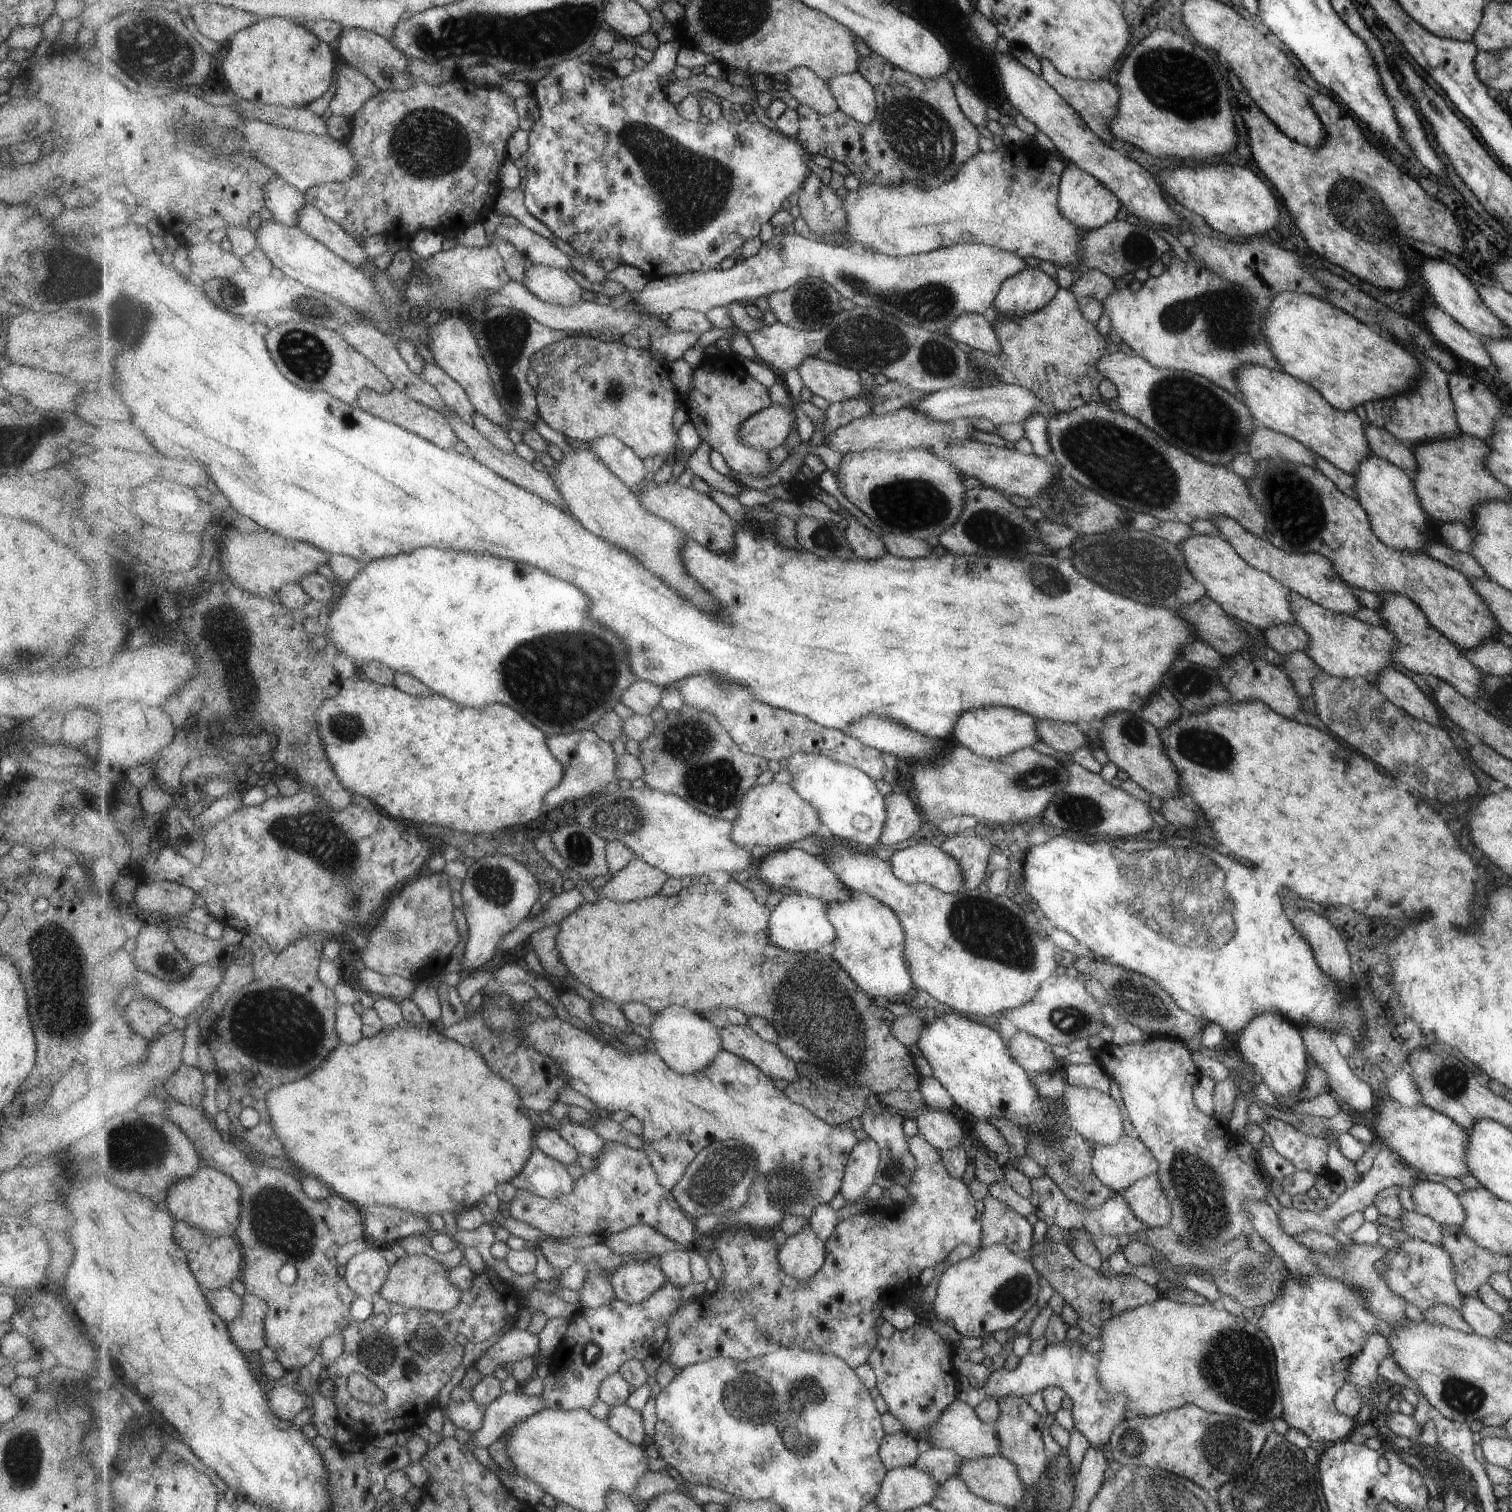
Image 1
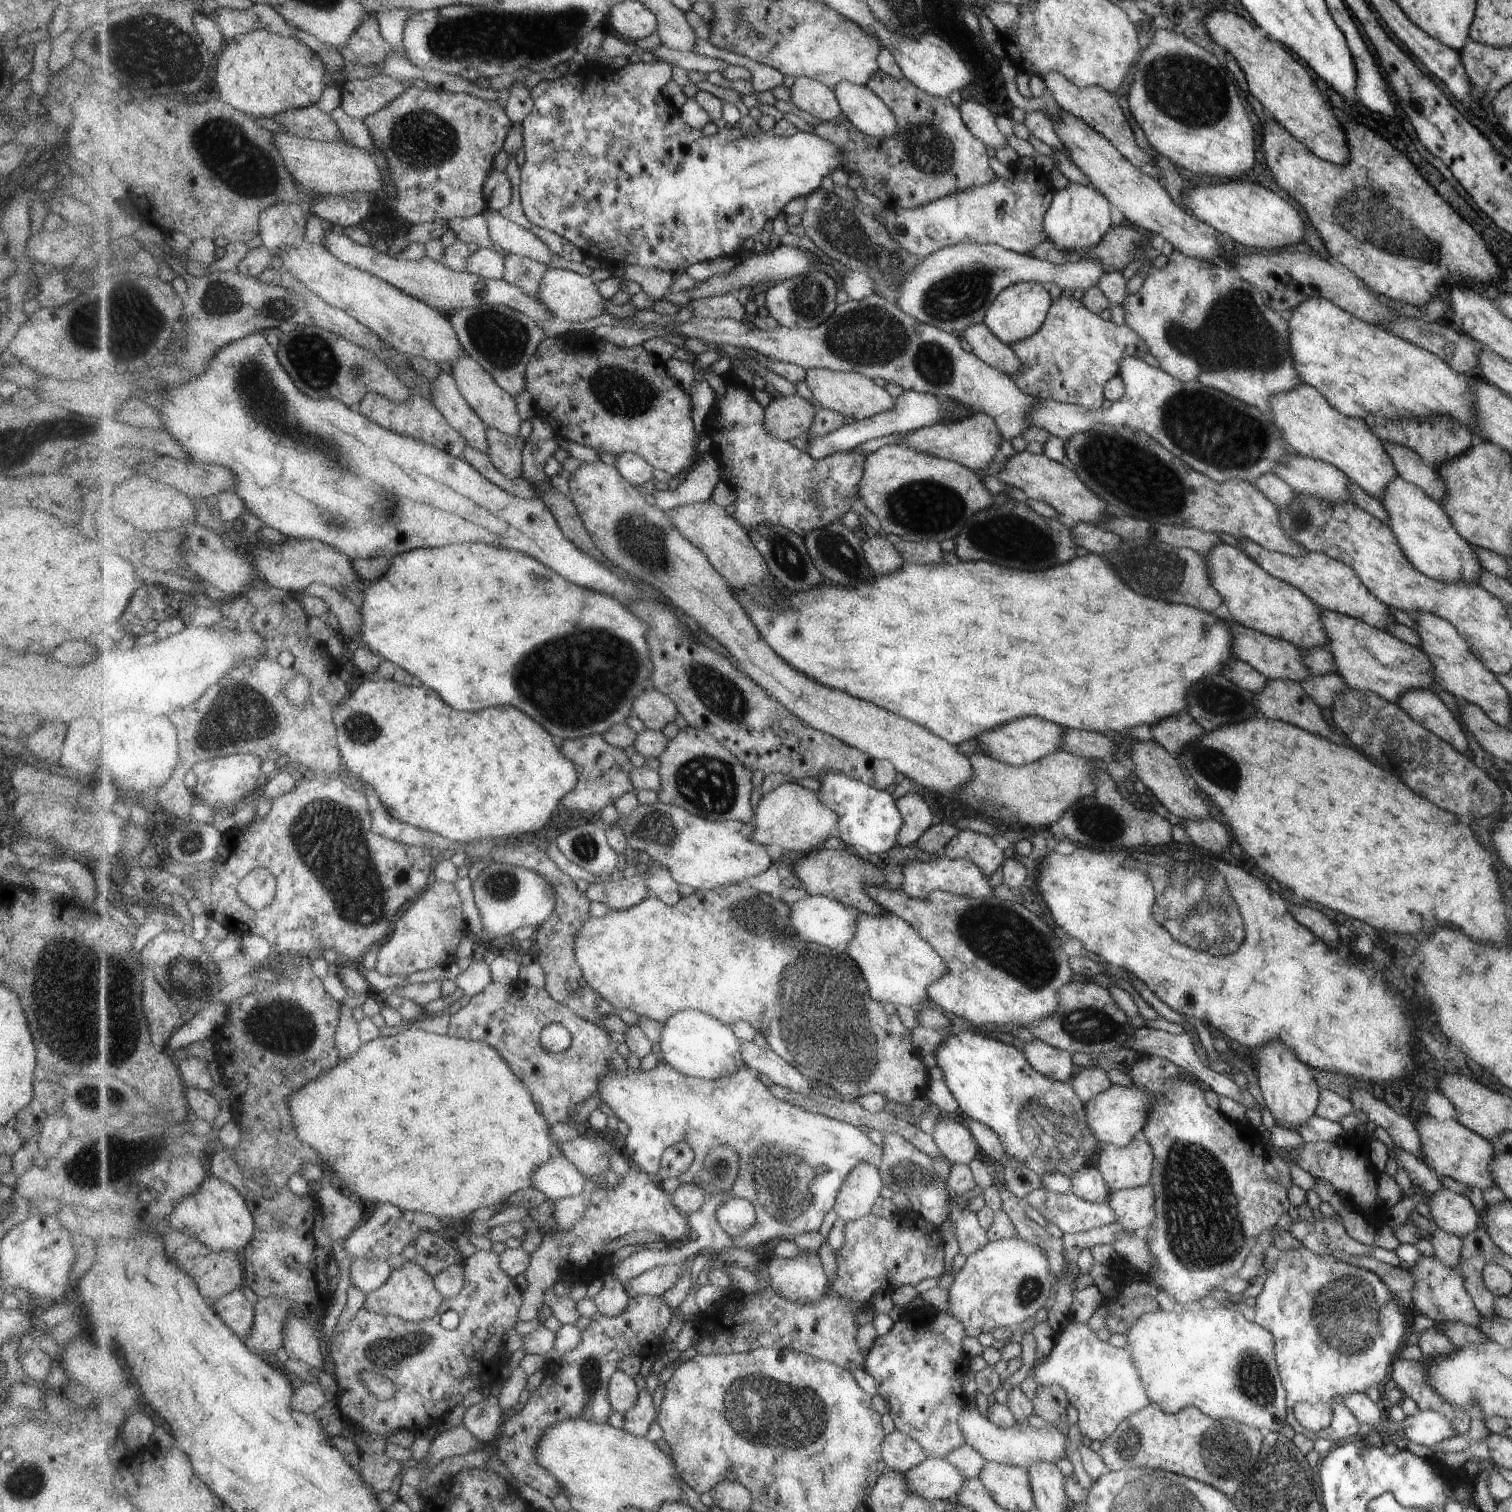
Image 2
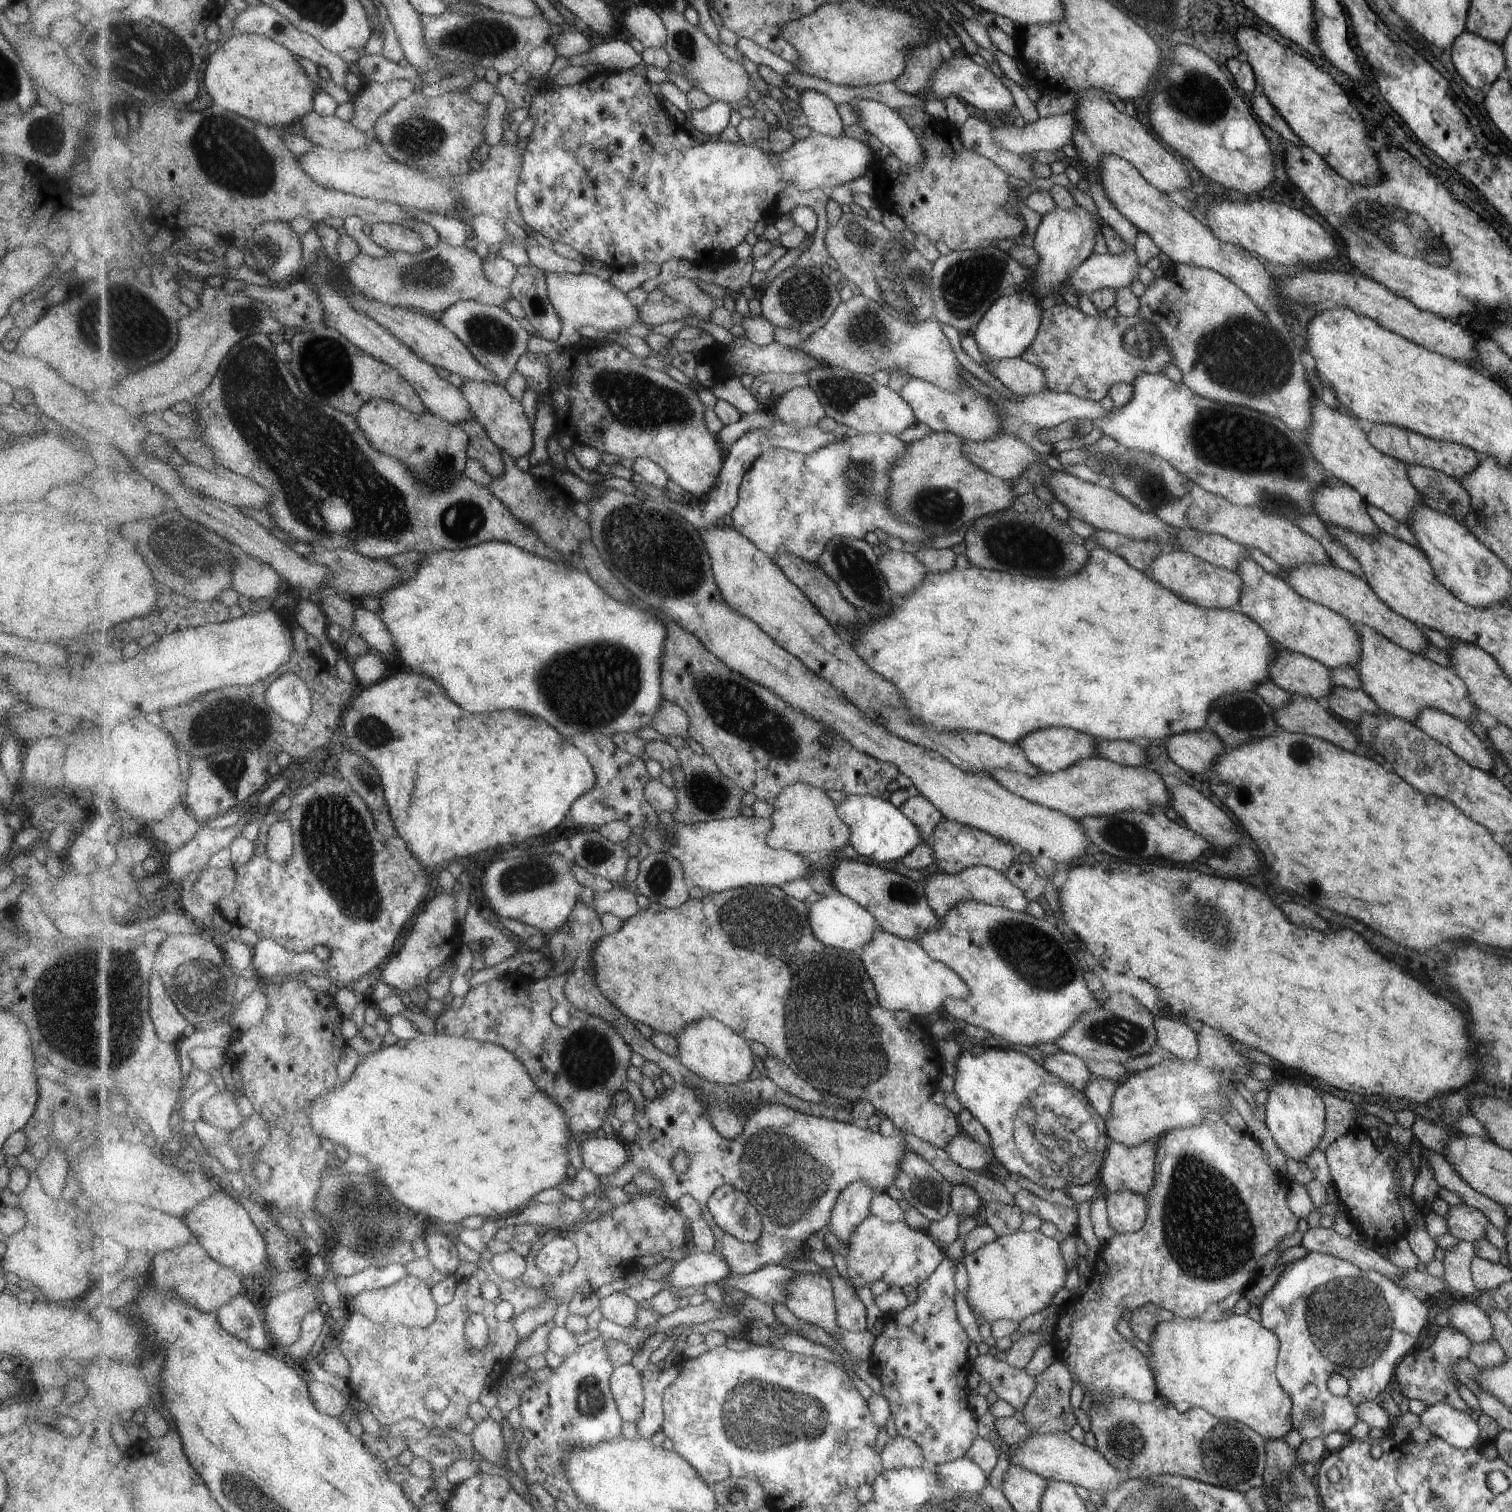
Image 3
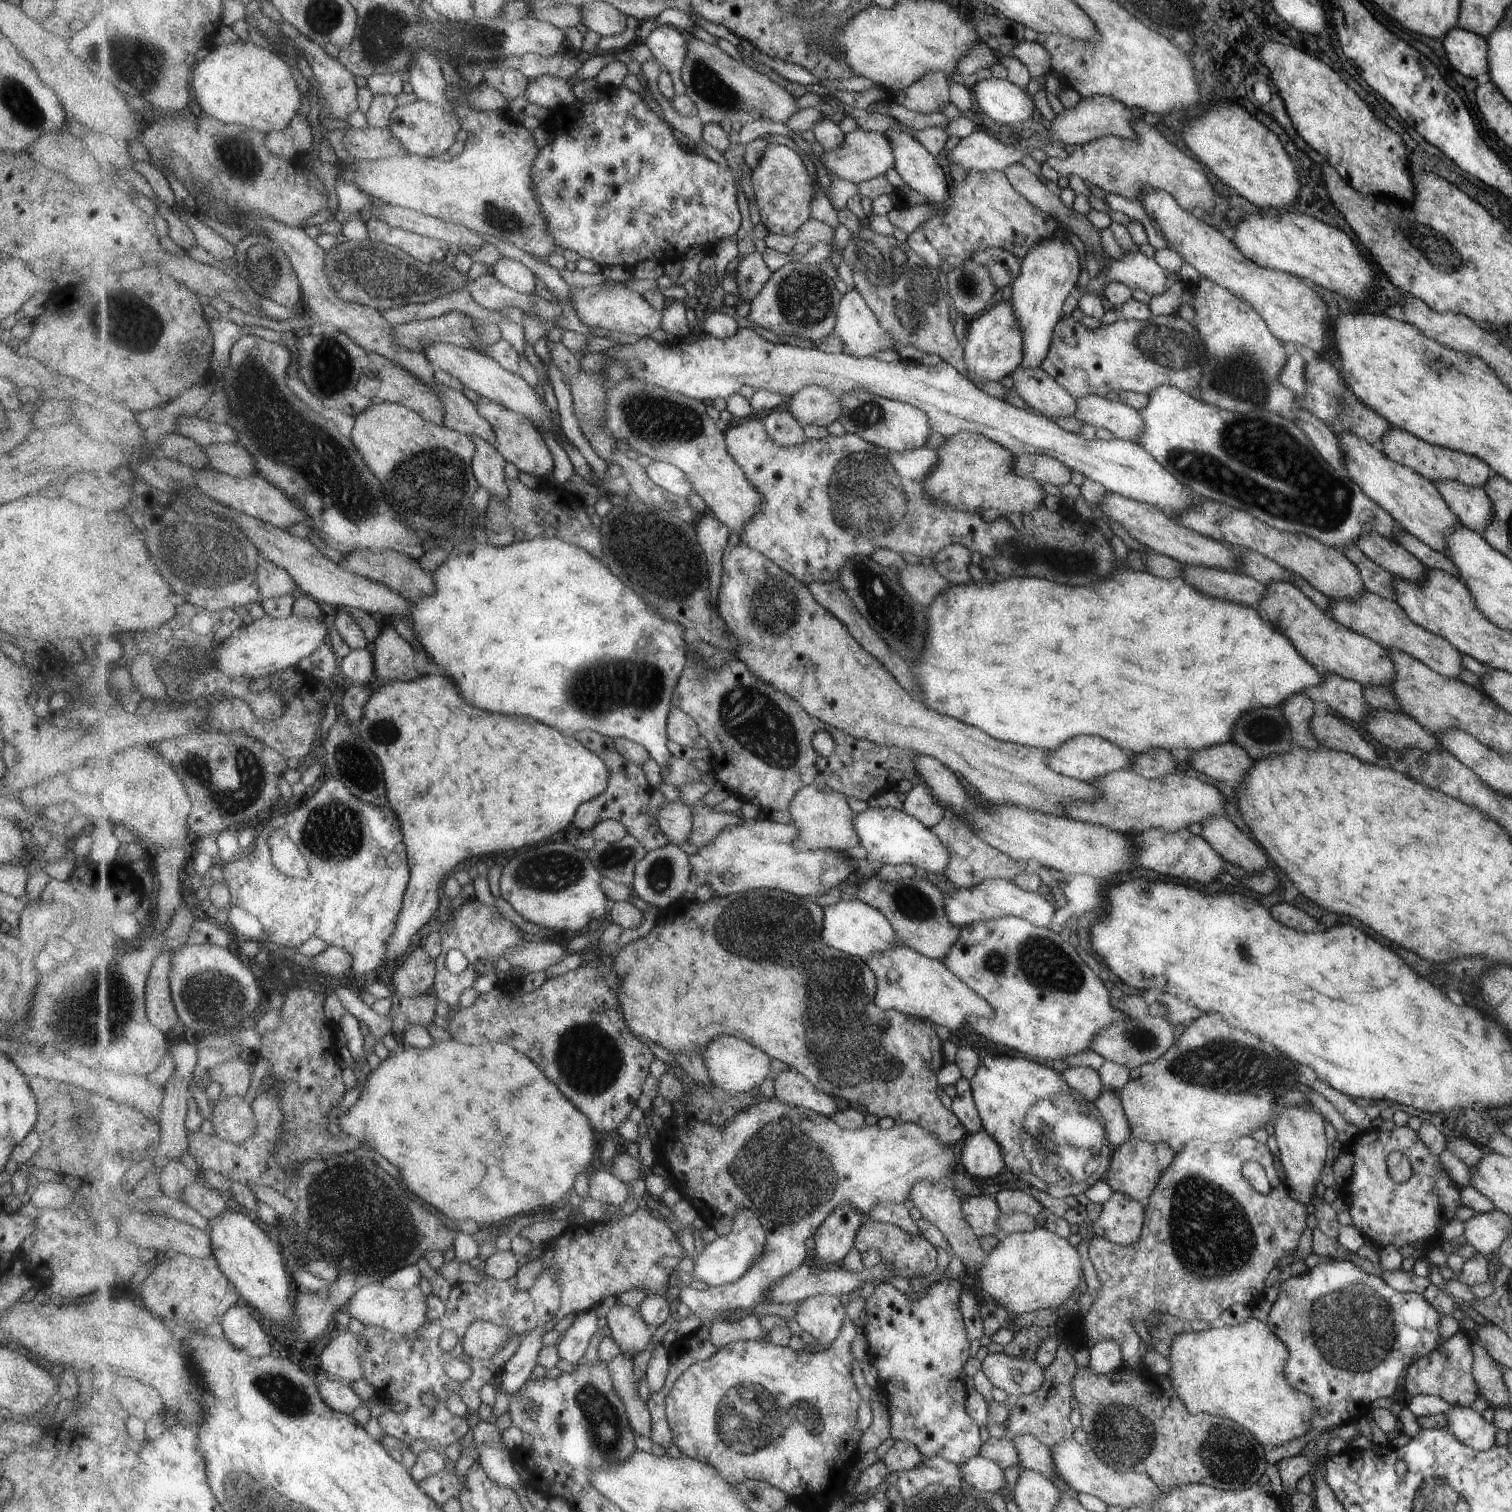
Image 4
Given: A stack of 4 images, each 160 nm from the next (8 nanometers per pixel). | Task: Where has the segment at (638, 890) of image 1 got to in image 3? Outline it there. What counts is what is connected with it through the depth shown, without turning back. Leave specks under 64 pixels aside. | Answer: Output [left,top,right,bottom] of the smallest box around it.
[594,884,641,922]

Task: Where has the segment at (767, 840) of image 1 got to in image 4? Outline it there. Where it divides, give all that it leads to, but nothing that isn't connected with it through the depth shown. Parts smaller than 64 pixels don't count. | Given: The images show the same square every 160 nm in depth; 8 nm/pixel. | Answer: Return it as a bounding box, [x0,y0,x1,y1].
[789,785,861,851]

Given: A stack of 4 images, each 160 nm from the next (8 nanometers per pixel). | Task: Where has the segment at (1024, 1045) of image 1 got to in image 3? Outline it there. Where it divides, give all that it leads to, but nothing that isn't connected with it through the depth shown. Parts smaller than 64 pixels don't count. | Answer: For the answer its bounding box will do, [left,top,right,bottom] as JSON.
[1041,1052,1093,1095]

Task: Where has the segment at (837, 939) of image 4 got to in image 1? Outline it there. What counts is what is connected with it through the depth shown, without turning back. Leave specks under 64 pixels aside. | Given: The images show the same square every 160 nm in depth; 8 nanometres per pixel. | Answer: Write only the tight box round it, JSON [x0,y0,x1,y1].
[770,893,838,953]

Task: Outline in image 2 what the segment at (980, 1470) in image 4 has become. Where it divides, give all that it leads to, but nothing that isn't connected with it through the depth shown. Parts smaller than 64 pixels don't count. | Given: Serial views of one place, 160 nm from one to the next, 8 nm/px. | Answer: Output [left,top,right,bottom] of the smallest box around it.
[906,1458,967,1500]

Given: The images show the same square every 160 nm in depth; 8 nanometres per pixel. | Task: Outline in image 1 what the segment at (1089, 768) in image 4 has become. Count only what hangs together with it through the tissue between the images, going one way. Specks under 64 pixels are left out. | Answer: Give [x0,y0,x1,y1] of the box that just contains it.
[953,708,1039,759]

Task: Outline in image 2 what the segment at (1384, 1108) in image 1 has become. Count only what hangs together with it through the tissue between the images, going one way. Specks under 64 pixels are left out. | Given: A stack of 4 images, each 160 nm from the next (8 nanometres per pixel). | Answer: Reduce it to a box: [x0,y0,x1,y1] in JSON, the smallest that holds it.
[1413,1115,1497,1192]

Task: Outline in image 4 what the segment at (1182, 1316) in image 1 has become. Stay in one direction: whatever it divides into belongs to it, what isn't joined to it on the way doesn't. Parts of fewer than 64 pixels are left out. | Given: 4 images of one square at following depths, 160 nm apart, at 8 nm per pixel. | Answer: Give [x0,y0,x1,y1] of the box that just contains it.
[1167,1316,1315,1447]

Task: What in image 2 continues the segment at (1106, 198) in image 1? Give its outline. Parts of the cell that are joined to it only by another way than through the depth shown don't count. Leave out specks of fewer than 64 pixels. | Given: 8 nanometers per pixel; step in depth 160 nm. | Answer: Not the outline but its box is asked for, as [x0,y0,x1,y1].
[1042,183,1109,252]

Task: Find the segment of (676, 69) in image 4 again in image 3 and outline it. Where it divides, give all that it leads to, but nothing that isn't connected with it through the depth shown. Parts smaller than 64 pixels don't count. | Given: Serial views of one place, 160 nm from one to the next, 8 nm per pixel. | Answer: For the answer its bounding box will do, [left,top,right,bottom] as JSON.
[624,6,670,48]

